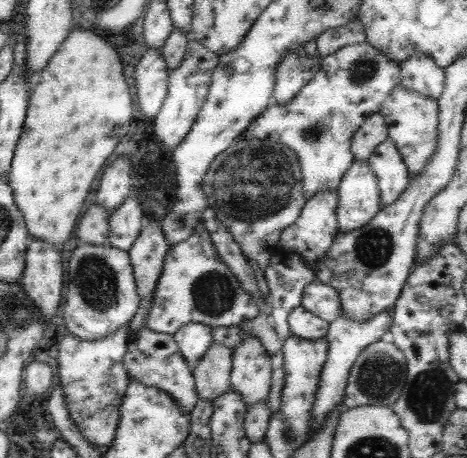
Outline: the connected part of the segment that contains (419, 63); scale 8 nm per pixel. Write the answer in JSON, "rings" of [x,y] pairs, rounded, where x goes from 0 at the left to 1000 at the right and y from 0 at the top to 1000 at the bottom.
{"rings":[[[887,114],[857,135],[859,181],[880,199],[899,201],[904,210],[938,216],[953,190],[951,148],[929,135],[912,114]]]}

